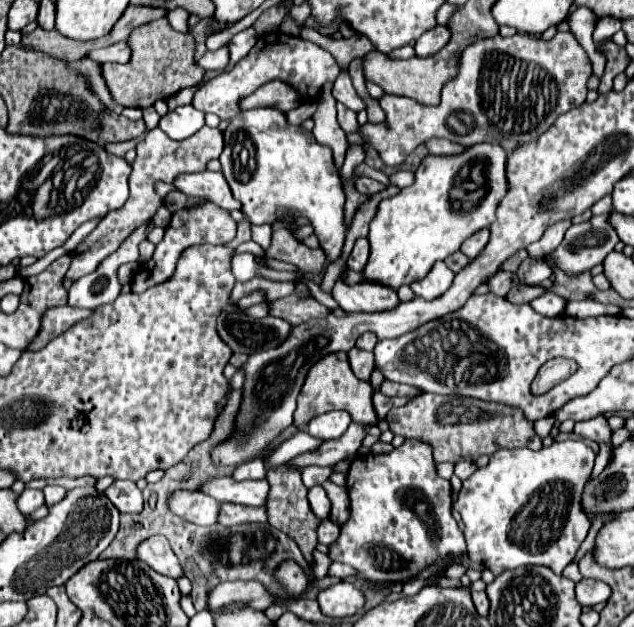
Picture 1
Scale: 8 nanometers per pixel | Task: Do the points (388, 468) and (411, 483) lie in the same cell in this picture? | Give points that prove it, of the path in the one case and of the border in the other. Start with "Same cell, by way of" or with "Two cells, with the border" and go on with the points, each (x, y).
Same cell, by way of (404, 470)

